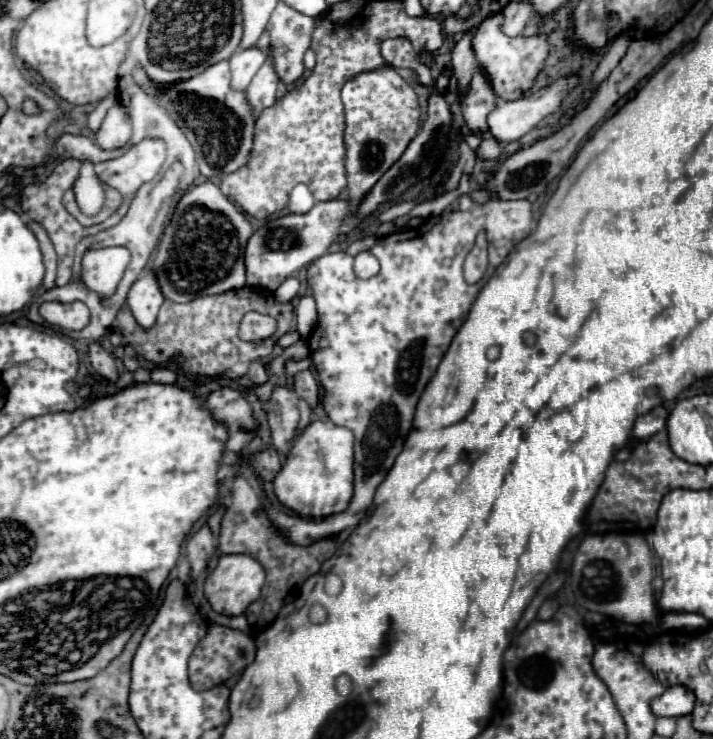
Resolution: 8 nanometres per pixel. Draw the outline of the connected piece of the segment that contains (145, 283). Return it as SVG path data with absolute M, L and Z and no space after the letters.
M152 270L146 272L146 276L138 278L128 294L126 304L134 312L134 318L140 326L150 328L156 322L156 314L164 302L164 296L160 292L160 286L156 284L156 276Z

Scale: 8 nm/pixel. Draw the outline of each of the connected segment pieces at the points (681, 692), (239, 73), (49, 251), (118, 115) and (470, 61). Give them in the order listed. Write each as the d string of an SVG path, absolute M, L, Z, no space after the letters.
M670 686L666 692L652 700L652 712L656 716L686 716L694 708L694 696L684 686Z
M252 46L246 50L238 50L232 58L230 58L230 68L232 68L232 88L236 90L246 90L250 80L254 78L254 74L258 72L258 68L264 64L266 54Z
M30 220L28 222L28 228L34 232L34 236L40 242L40 248L42 248L42 254L44 254L44 266L46 266L44 286L50 290L50 288L54 288L54 278L56 278L56 252L54 252L54 246L52 246L46 230L42 228L42 224Z
M116 104L108 110L102 128L96 134L96 144L102 150L116 150L122 148L124 144L128 144L132 134L132 124L130 124L130 116L126 114L126 110Z
M476 26L470 28L462 36L462 40L456 44L456 48L452 52L452 66L456 72L456 80L458 80L458 88L456 88L458 98L462 98L462 94L468 90L472 74L476 72L476 60L474 60L474 48L472 48L474 32L476 32Z

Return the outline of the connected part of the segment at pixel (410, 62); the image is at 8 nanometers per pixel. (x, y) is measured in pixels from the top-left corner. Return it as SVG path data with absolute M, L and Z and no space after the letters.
M406 38L382 42L382 56L392 68L416 68L416 52Z

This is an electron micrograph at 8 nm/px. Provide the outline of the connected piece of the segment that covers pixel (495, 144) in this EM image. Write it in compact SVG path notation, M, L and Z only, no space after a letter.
M492 134L482 136L482 146L480 146L478 158L482 158L482 160L494 160L500 154L502 154L502 144Z

